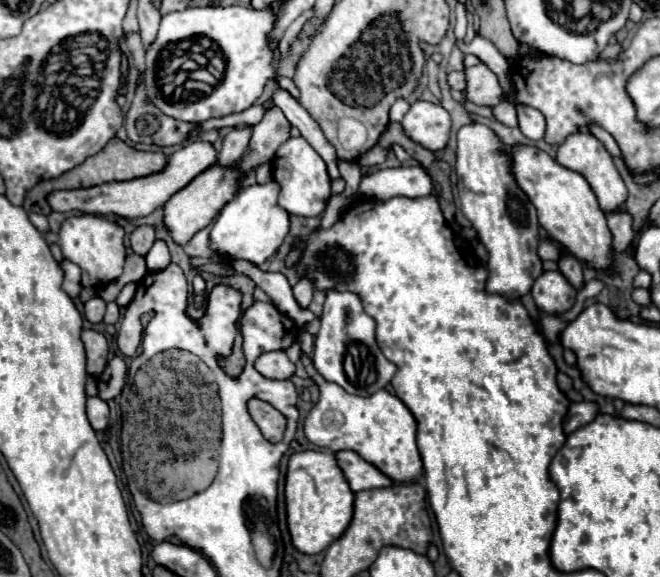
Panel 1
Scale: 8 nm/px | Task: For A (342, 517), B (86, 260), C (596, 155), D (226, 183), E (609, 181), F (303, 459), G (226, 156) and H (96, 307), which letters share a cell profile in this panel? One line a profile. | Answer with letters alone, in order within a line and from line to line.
A F
B
C E
D
G
H

